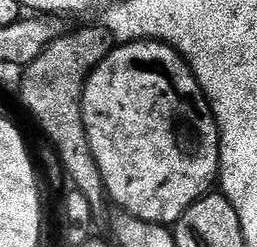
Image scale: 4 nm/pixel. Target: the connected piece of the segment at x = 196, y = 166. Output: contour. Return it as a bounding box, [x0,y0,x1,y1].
[84,40,220,225]

